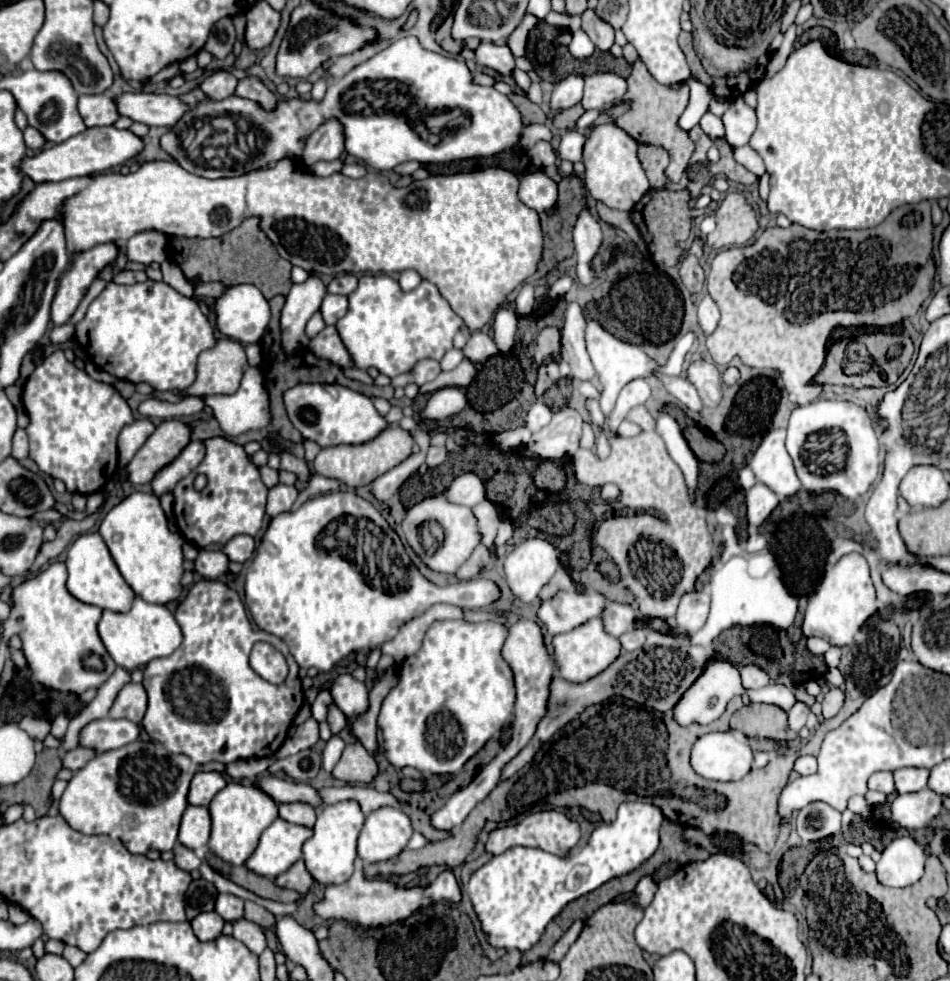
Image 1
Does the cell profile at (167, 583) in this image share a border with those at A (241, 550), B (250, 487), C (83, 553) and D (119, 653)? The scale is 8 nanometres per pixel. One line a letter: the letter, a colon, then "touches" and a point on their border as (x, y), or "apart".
A: apart
B: touches (181, 535)
C: touches (115, 563)
D: touches (149, 602)

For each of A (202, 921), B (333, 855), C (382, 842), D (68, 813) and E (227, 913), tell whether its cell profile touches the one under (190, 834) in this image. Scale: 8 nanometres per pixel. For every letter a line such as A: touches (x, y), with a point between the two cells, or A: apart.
A: apart
B: apart
C: apart
D: touches (180, 822)
E: apart

